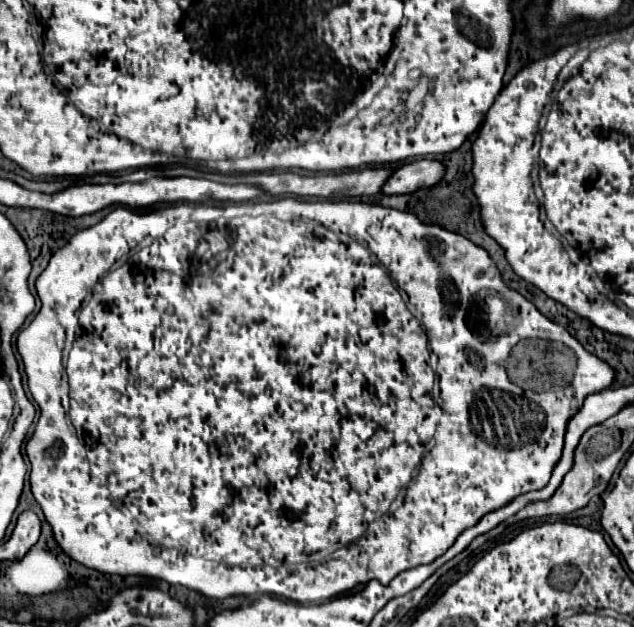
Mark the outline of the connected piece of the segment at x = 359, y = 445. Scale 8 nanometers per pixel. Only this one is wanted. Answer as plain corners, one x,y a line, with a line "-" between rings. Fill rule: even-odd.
283,197
283,199
277,199
277,201
259,201
259,203
257,201
249,201
249,203
229,203
229,205
177,203
177,205
165,205
161,209
153,209
153,211
135,211
135,209
129,209
129,207
117,207
103,221
99,221
97,225
75,233
69,239
69,243
65,247
61,247
51,257
47,269
37,277
35,289
37,289
37,295
41,299
41,309
35,315
35,319
31,321
31,325
19,333
19,337
17,337
17,351
19,351
19,355
23,359
23,365
25,365
29,391
31,391
33,399
37,401
37,405
41,409
41,417
37,421
35,433
27,441
27,457
31,461
31,493
33,493
35,501
39,503
39,507
41,507
47,523
51,525
55,541
65,551
65,555
69,555
73,561
77,561
77,563
81,563
81,565
85,565
89,569
97,569
101,573
121,575
121,577
139,575
139,577
151,579
151,581
159,579
159,581
165,581
169,585
181,585
181,587
193,589
193,591
197,591
197,593
201,593
205,597
213,597
213,599
227,599
227,597
237,597
237,595
245,595
245,597
273,595
273,597
287,599
287,601
297,601
297,603
323,603
323,601
329,601
329,599
333,599
333,597
337,597
341,593
347,593
347,591
351,591
351,589
355,589
359,585
365,585
371,579
377,579
383,585
387,585
399,573
403,573
403,571
407,571
411,567
429,565
431,561
435,561
437,557
441,557
455,543
455,539
459,537
459,533
463,533
465,529
477,525
477,521
481,521
483,515
487,515
487,513
491,513
495,509
501,509
503,505
507,505
509,501
513,501
515,497
519,497
523,493
543,489
543,485
547,485
547,481
551,479
551,473
553,473
555,465
559,463
559,457
563,455
563,437
567,433
567,421
571,421
571,417
575,413
579,413
579,405
583,405
583,401
585,401
587,395
605,391
605,389
613,387
613,383
617,381
617,371
611,365
607,365
607,361
595,357
593,353
587,353
587,349
575,337
571,337
567,333
567,329
559,327
555,321
551,321
549,317
541,315
539,309
529,299
525,299
515,289
511,289
509,285
505,285
503,279
501,279
501,273
499,273
497,265
491,261
489,253
483,247
479,247
473,241
469,241
467,237
463,237
459,233
451,233
451,231
447,231
447,229
443,229
439,225
427,225
415,213
387,209
387,207
381,207
381,205
361,203
361,201
303,201
303,199
297,199
297,197
-
481,289
495,289
507,303
511,303
511,307
519,309
517,317
515,317
517,321
515,321
513,329
509,329
509,331
489,331
487,335
481,335
481,337
469,331
467,321
465,321
469,299
471,299
471,295
479,293
-
423,329
429,335
431,351
439,357
437,375
439,375
441,395
439,395
437,403
433,399
433,383
435,383
437,375
435,375
435,371
429,365
431,353
427,349
427,335
425,335
-
371,341
373,341
371,349
359,349
361,345
367,345
-
485,341
493,343
493,353
485,351
-
499,353
511,353
509,359
507,359
507,373
509,375
503,375
503,355
499,355
-
64,369
67,377
69,377
69,385
62,379
-
95,387
101,387
101,393
95,393
-
431,439
435,439
435,447
429,453
425,453
427,443
-
199,561
219,561
219,565
199,565

